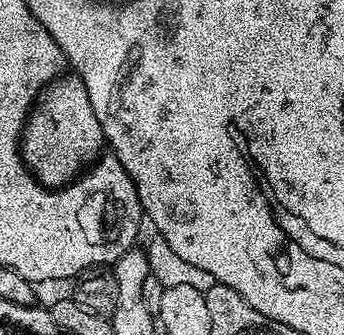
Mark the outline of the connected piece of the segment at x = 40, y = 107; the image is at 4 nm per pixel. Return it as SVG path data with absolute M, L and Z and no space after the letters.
M74 74L65 77L52 81L40 93L20 137L23 163L39 183L49 188L70 184L99 158L106 143L84 83Z

